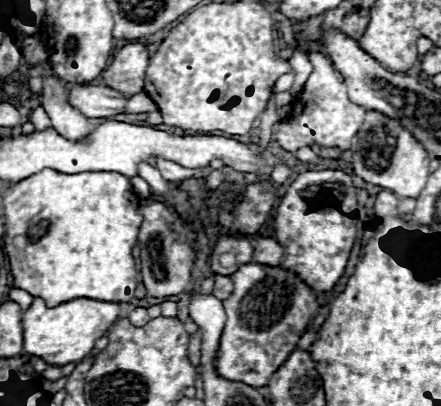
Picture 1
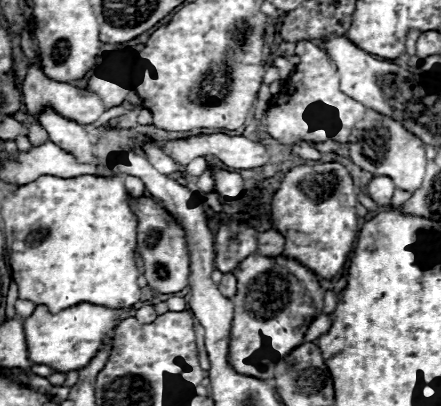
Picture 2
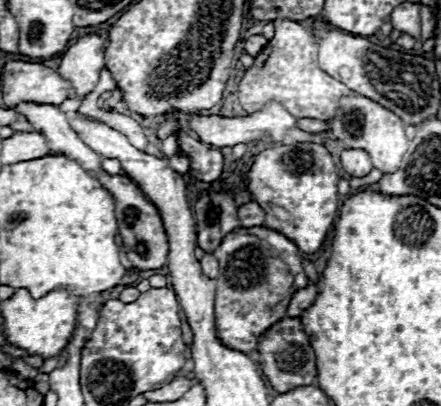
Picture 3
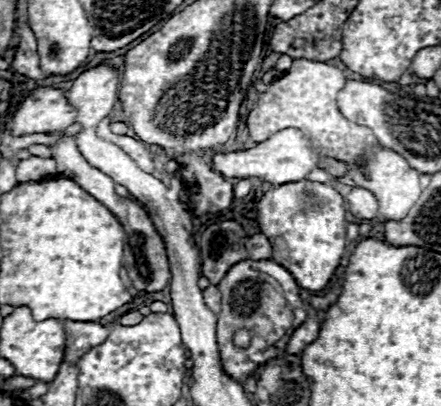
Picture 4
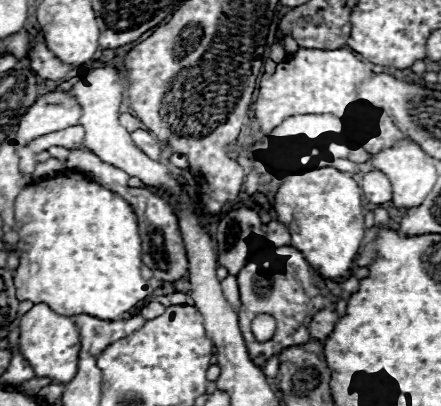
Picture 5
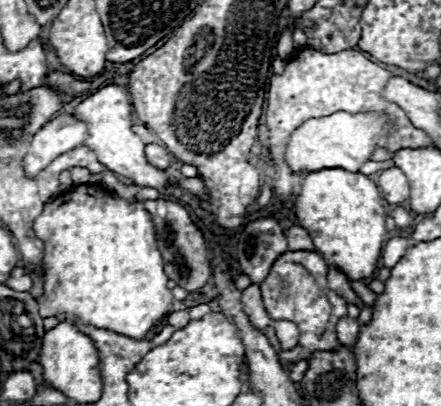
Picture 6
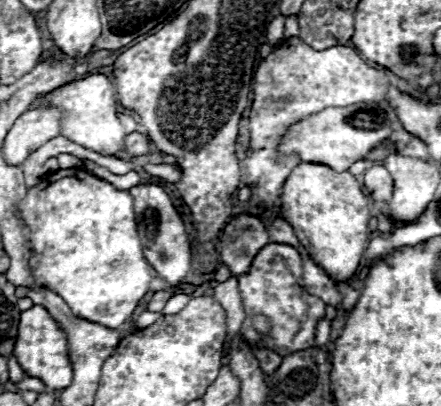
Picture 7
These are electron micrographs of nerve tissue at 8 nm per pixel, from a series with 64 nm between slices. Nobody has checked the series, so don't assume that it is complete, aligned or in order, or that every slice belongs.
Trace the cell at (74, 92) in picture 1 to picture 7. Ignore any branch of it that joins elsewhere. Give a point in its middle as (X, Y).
(40, 125)

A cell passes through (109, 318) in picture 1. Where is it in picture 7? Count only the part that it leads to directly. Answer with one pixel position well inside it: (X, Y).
(42, 347)

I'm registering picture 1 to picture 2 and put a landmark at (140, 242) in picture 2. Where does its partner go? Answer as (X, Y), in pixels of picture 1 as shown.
(140, 241)

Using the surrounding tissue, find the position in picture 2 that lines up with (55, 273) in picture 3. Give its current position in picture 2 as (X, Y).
(75, 291)

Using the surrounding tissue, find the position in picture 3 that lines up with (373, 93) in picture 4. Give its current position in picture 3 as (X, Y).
(358, 51)

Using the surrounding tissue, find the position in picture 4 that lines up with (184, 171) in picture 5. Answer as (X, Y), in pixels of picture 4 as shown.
(171, 179)

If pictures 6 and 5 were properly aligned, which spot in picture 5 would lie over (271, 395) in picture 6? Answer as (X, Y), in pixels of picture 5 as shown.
(243, 388)

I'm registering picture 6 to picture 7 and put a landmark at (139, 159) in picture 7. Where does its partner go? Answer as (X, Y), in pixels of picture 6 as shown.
(155, 172)

